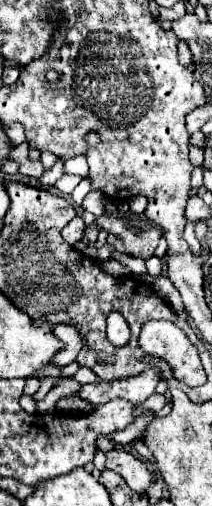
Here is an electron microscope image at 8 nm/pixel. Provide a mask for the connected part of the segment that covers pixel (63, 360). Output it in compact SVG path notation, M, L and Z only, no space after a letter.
M56 325L54 327L54 335L64 343L64 347L52 357L52 363L56 363L58 367L64 367L82 349L82 339L80 339L78 331L72 325Z

